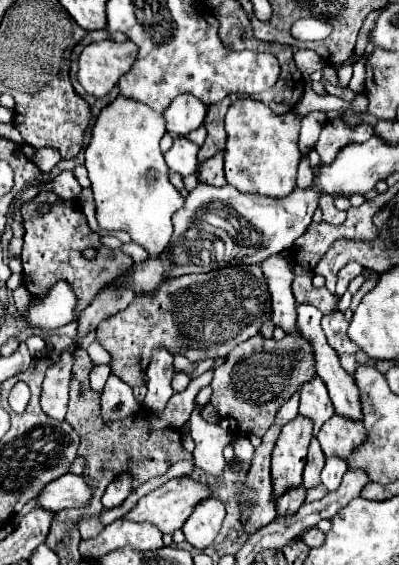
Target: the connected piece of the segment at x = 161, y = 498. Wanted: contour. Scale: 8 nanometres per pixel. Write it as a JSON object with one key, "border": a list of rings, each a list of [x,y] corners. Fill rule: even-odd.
{"border":[[[178,477],[178,479],[172,479],[172,481],[168,481],[166,485],[158,487],[156,491],[144,495],[144,497],[136,503],[136,507],[132,507],[122,519],[126,519],[126,521],[136,521],[136,523],[152,523],[152,525],[156,525],[162,533],[174,533],[176,529],[180,529],[180,527],[186,523],[186,519],[190,517],[194,505],[196,505],[198,501],[206,499],[206,497],[210,497],[210,489],[208,489],[206,485],[202,485],[202,483],[198,483],[198,481],[190,479],[190,477]]]}

